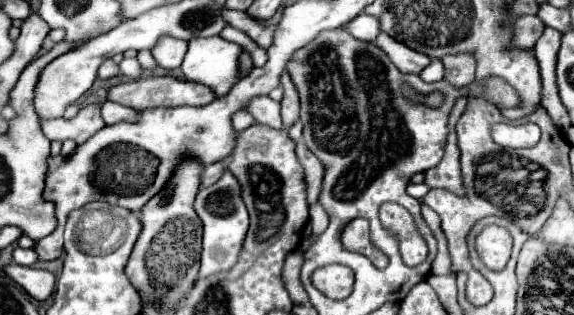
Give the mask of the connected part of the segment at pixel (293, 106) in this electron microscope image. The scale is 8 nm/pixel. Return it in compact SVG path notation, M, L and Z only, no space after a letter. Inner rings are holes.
M284 71L282 73L282 81L280 81L282 89L284 89L284 97L280 101L282 105L282 123L284 127L292 127L298 121L298 111L300 111L300 101L298 101L298 93L290 81L290 75Z

